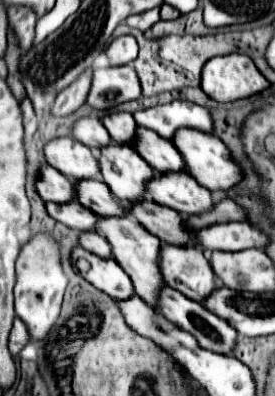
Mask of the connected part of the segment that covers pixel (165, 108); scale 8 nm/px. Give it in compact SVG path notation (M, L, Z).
M171 101L167 105L157 105L143 109L133 115L137 125L149 127L165 139L171 139L177 129L193 127L199 131L213 131L211 115L205 107L191 101Z

